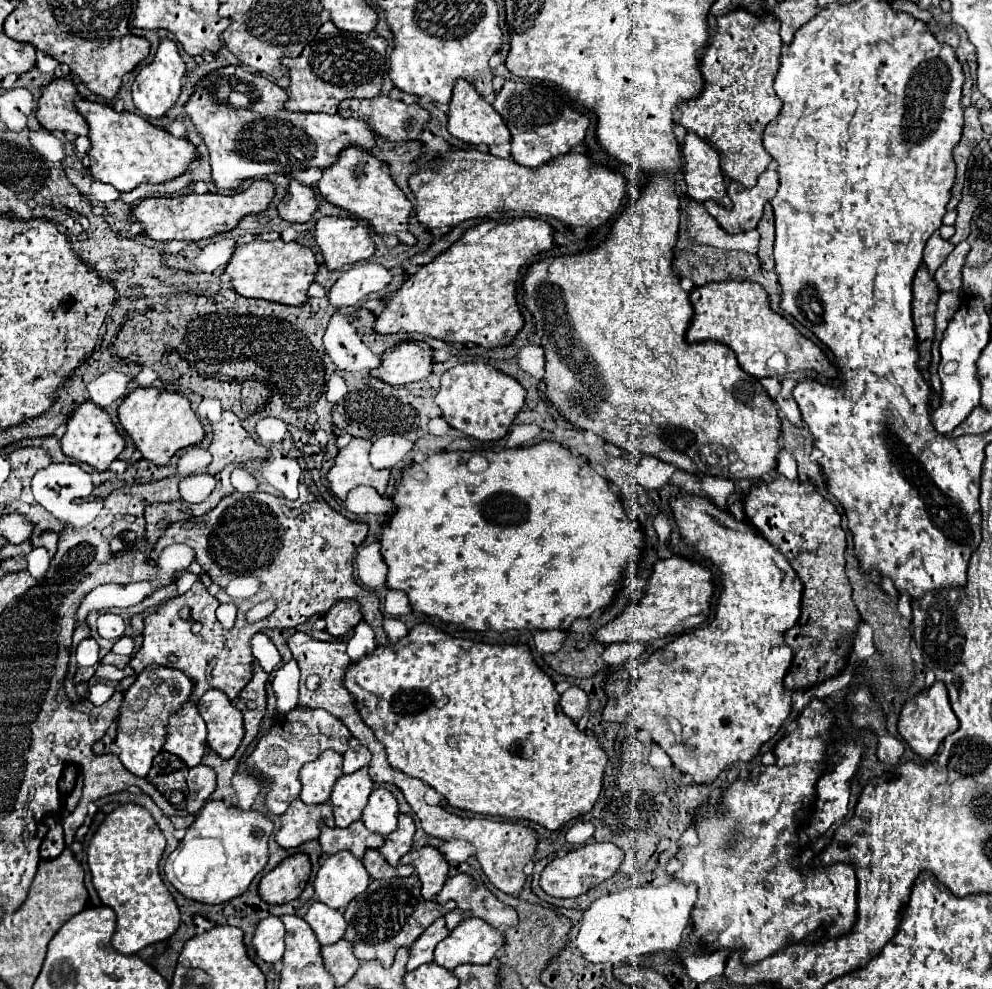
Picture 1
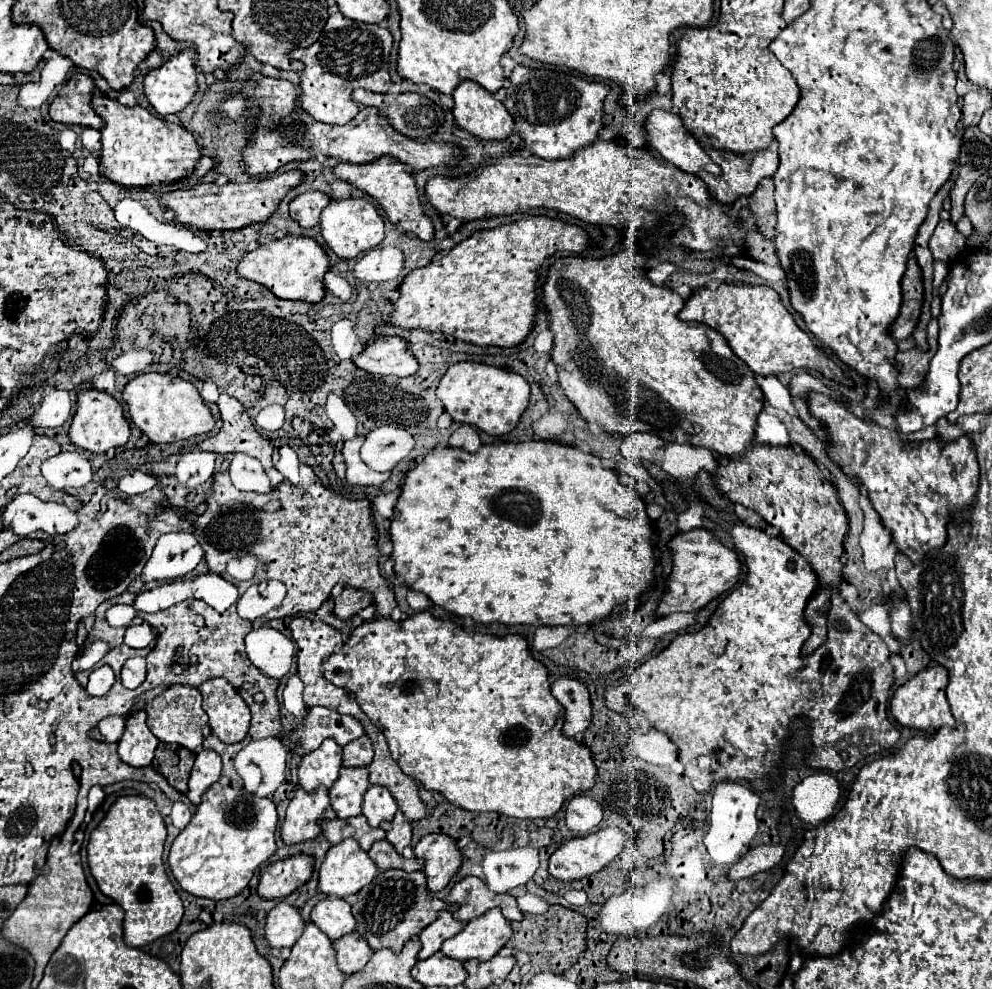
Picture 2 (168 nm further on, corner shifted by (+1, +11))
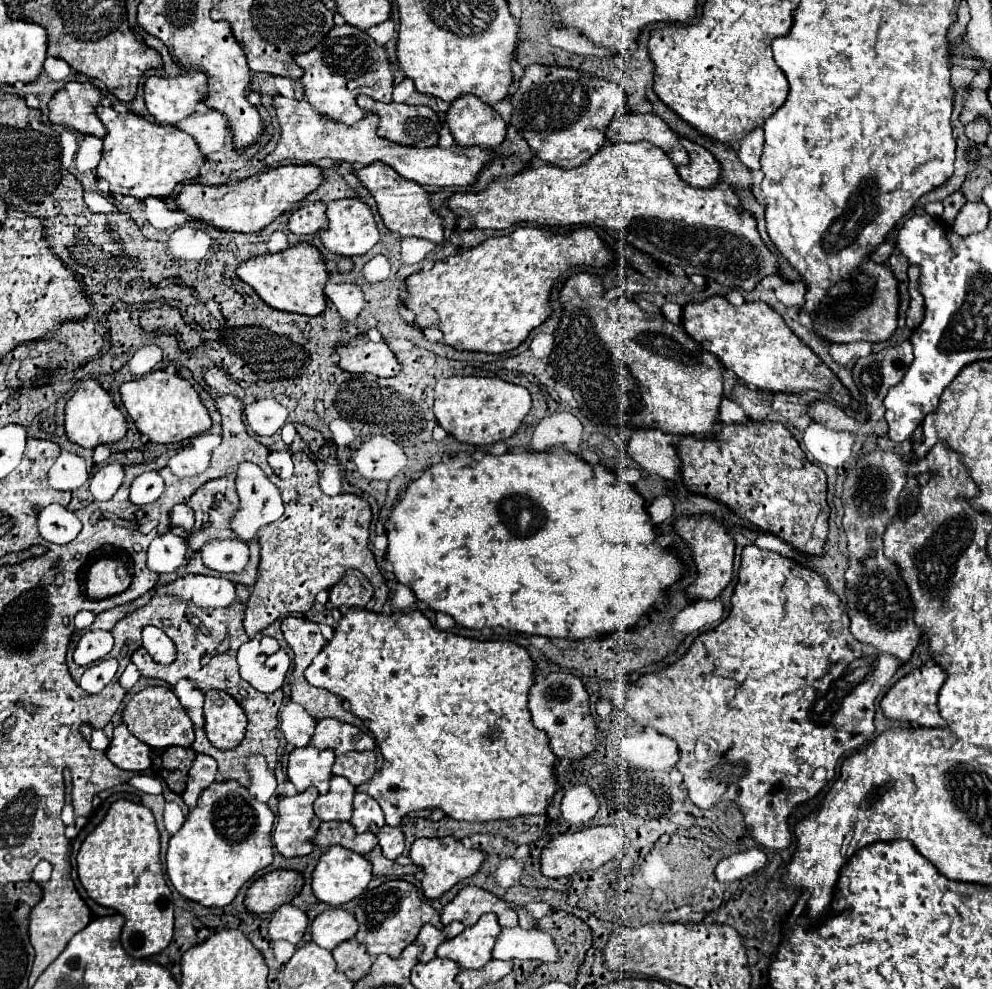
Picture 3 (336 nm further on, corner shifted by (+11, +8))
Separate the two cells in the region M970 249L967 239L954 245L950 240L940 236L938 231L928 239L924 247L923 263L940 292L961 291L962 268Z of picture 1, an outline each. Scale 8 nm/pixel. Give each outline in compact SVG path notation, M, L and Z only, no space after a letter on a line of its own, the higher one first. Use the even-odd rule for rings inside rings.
M938 231L928 239L923 252L923 263L928 268L930 275L934 276L936 270L948 259L948 255L954 251L955 245L950 240L940 236Z
M967 239L955 245L954 251L948 255L940 268L934 273L935 280L940 292L961 291L963 286L962 268L970 252L971 246Z

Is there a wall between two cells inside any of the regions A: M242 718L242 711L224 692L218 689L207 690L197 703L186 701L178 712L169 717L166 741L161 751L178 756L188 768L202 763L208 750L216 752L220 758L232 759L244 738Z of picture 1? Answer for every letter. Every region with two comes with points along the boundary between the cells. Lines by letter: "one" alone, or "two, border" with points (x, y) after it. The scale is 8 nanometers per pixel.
A: two, border (197, 703), (197, 710), (206, 727), (206, 746), (208, 749)

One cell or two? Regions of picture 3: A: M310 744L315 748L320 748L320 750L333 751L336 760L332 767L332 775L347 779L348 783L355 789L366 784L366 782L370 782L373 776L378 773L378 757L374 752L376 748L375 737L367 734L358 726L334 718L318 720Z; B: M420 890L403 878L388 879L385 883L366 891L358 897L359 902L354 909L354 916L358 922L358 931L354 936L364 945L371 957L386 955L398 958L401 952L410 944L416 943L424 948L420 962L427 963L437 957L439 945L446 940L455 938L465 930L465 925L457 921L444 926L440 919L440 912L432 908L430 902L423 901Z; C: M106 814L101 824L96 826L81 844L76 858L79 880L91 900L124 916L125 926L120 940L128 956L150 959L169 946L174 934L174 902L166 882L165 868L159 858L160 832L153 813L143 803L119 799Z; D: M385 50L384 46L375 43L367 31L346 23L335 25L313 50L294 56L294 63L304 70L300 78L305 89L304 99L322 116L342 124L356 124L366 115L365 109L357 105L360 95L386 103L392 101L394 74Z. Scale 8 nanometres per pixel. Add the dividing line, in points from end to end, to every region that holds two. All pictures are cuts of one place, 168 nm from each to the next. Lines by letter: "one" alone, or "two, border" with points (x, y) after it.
A: two, border (373, 751), (351, 750), (336, 756)
B: two, border (444, 926), (439, 928), (430, 923), (425, 924), (416, 935), (416, 942)
C: one
D: one

